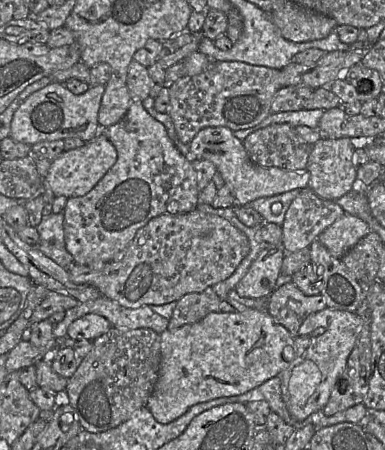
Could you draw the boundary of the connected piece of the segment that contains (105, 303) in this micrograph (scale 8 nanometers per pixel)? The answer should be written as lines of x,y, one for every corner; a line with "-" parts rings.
100,296
95,300
79,303
74,308
65,311
64,319
54,326
54,337
67,337
67,331
71,323
86,314
103,316
112,327
118,329
148,328
159,334
165,331
169,324
169,319
154,312
149,305
128,308
105,296

